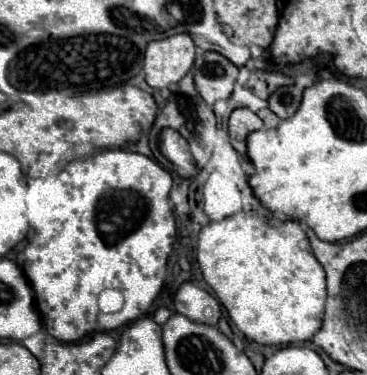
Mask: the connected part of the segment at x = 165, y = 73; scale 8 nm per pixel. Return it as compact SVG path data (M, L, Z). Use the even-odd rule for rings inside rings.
M182 32L148 44L144 74L148 86L162 90L178 84L194 64L194 40Z

